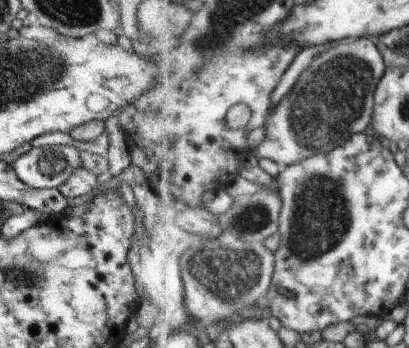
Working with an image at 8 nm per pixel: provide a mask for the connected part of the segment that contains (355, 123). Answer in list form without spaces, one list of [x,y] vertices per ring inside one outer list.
[[[367,37],[343,40],[316,57],[297,80],[295,87],[269,114],[265,124],[266,138],[255,150],[257,160],[273,160],[282,168],[297,165],[321,152],[330,152],[345,144],[372,125],[374,98],[381,80],[388,72],[387,64],[376,46],[376,41]]]

